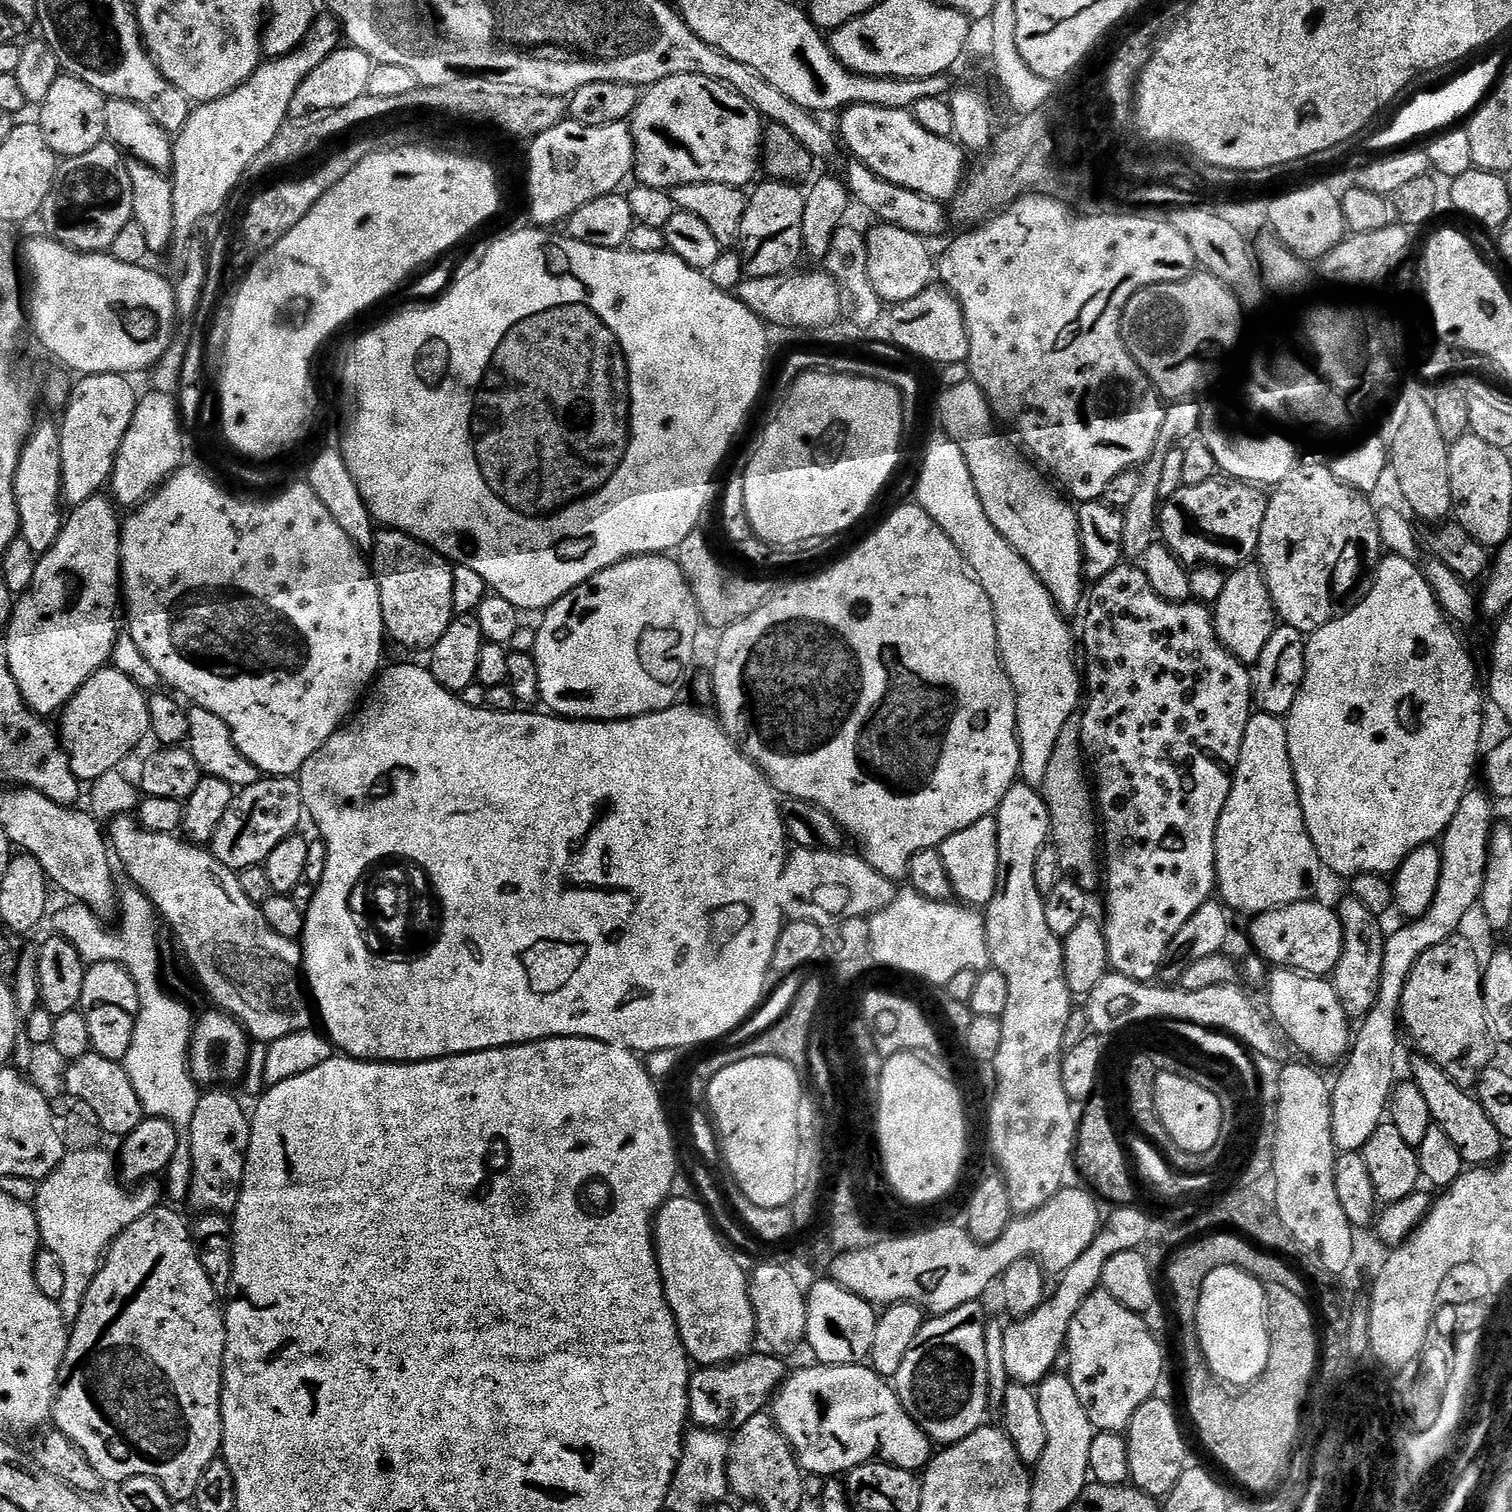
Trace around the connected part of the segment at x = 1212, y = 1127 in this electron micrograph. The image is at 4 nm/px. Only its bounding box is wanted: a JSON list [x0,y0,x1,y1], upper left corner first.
[1155,1070,1223,1154]

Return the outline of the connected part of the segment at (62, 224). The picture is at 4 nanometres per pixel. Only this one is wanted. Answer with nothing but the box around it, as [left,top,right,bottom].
[42,142,134,252]

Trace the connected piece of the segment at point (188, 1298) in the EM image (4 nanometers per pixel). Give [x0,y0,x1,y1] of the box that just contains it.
[51,1206,226,1502]

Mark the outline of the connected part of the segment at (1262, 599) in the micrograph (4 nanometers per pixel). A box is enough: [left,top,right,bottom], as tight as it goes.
[1214,566,1278,665]

